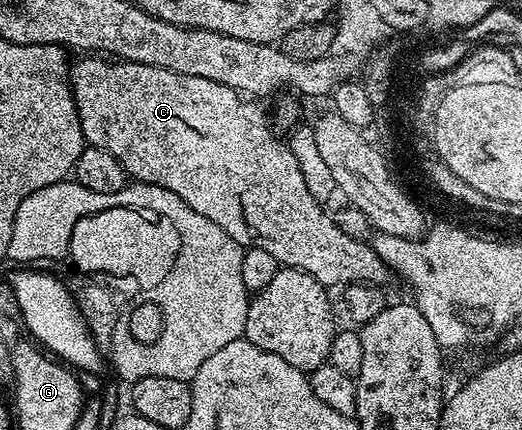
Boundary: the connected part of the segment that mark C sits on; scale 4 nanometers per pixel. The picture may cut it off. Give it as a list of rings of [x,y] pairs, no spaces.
[[[102,55],[83,57],[86,58],[79,65],[75,64],[72,69],[74,102],[80,119],[83,142],[92,147],[100,147],[100,151],[108,151],[108,155],[116,155],[116,159],[124,167],[127,178],[143,185],[155,185],[164,187],[164,191],[172,191],[172,195],[180,198],[184,203],[188,203],[188,207],[192,207],[192,211],[200,211],[200,215],[204,215],[204,219],[212,219],[212,223],[216,223],[216,227],[228,231],[228,235],[232,235],[232,239],[236,239],[238,245],[268,251],[268,255],[272,255],[272,259],[276,259],[279,266],[304,271],[308,275],[312,275],[312,279],[316,279],[321,285],[327,287],[361,284],[385,286],[388,270],[380,255],[374,250],[373,244],[360,239],[352,239],[352,235],[344,235],[344,231],[340,231],[340,227],[336,227],[333,216],[322,210],[324,209],[323,202],[317,201],[309,194],[308,185],[304,183],[304,175],[301,174],[295,155],[290,150],[289,144],[277,137],[277,135],[279,136],[277,132],[270,133],[271,126],[268,124],[267,114],[265,117],[261,107],[258,106],[261,104],[247,99],[232,87],[224,87],[224,83],[212,83],[212,79],[200,79],[196,75],[180,75],[160,67],[148,67],[144,63],[132,63],[117,59],[109,61]]]

